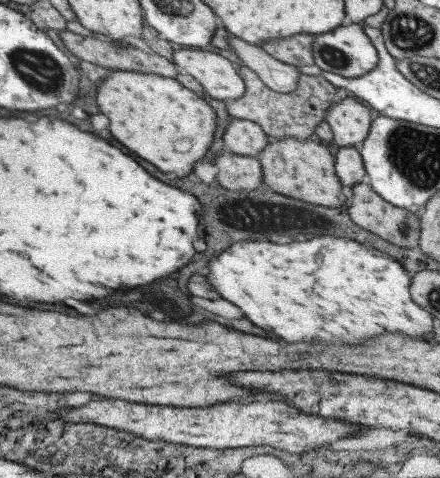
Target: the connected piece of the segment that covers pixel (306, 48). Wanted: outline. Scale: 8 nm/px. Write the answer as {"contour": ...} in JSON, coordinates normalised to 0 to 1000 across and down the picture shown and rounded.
{"contour":[[[668,73],[664,82],[636,82],[600,90],[600,107],[645,132],[682,142],[689,136],[714,136],[709,111],[714,73]]]}

